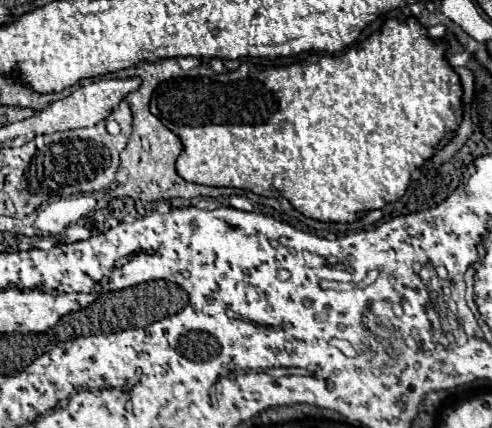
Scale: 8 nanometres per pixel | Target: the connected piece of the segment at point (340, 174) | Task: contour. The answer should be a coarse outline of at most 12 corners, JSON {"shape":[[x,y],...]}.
{"shape":[[415,18],[155,92],[193,184],[399,200],[461,84]]}

